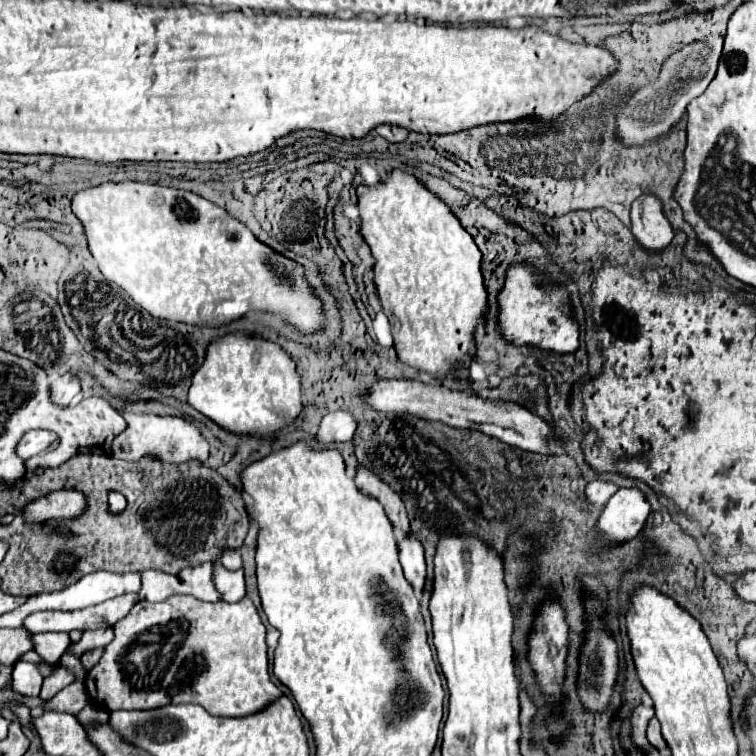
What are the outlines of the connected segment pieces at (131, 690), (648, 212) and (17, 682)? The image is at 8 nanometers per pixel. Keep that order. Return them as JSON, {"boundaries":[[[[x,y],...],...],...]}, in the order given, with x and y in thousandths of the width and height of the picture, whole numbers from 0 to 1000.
{"boundaries":[[[[231,786],[210,799],[189,794],[149,828],[149,839],[152,844],[139,854],[136,870],[115,889],[120,926],[144,942],[200,939],[221,931],[263,931],[279,947],[327,947],[343,942],[372,918],[356,899],[351,828],[327,788],[311,799],[269,796],[247,786]]],[[[851,257],[835,275],[835,307],[856,331],[877,331],[890,317],[890,302],[877,283],[877,267],[864,257]]],[[[22,876],[17,884],[17,913],[28,921],[52,921],[57,897],[41,876]]]]}

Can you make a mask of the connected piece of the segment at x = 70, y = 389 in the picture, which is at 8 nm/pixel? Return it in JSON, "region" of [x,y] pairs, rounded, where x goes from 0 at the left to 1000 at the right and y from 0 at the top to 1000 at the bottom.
{"region":[[[89,497],[89,500],[73,500],[67,508],[67,529],[75,537],[91,537],[91,532],[99,526],[104,519],[104,503],[102,497]]]}

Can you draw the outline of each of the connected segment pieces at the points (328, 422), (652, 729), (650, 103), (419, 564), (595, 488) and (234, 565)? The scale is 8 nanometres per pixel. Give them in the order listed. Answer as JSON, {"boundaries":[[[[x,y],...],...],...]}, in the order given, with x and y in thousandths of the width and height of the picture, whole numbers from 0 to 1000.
{"boundaries":[[[[435,545],[422,563],[419,585],[422,587],[451,587],[467,579],[472,566],[470,553],[462,545]]],[[[861,950],[861,952],[858,952],[856,979],[858,979],[869,992],[882,992],[882,984],[880,984],[880,979],[877,979],[877,974],[874,974],[874,963],[872,963],[869,950]]],[[[940,45],[930,53],[906,61],[893,69],[877,85],[877,93],[866,108],[848,116],[829,138],[821,143],[816,153],[816,177],[824,183],[827,193],[848,193],[851,188],[861,188],[880,177],[903,151],[917,130],[933,122],[938,108],[948,95],[948,82],[956,66],[956,48]]],[[[549,709],[528,712],[528,741],[533,749],[533,759],[538,770],[552,780],[552,786],[560,786],[562,767],[565,767],[565,746],[560,738],[560,722],[549,714]]],[[[782,638],[782,640],[776,640],[776,646],[774,646],[774,664],[776,667],[782,667],[782,669],[787,669],[787,672],[798,672],[800,669],[800,664],[811,656],[811,651],[816,648],[816,643],[813,640],[808,640],[808,638]]],[[[295,728],[295,733],[290,733],[290,746],[295,746],[303,754],[313,754],[319,751],[319,735],[313,728]]]]}

